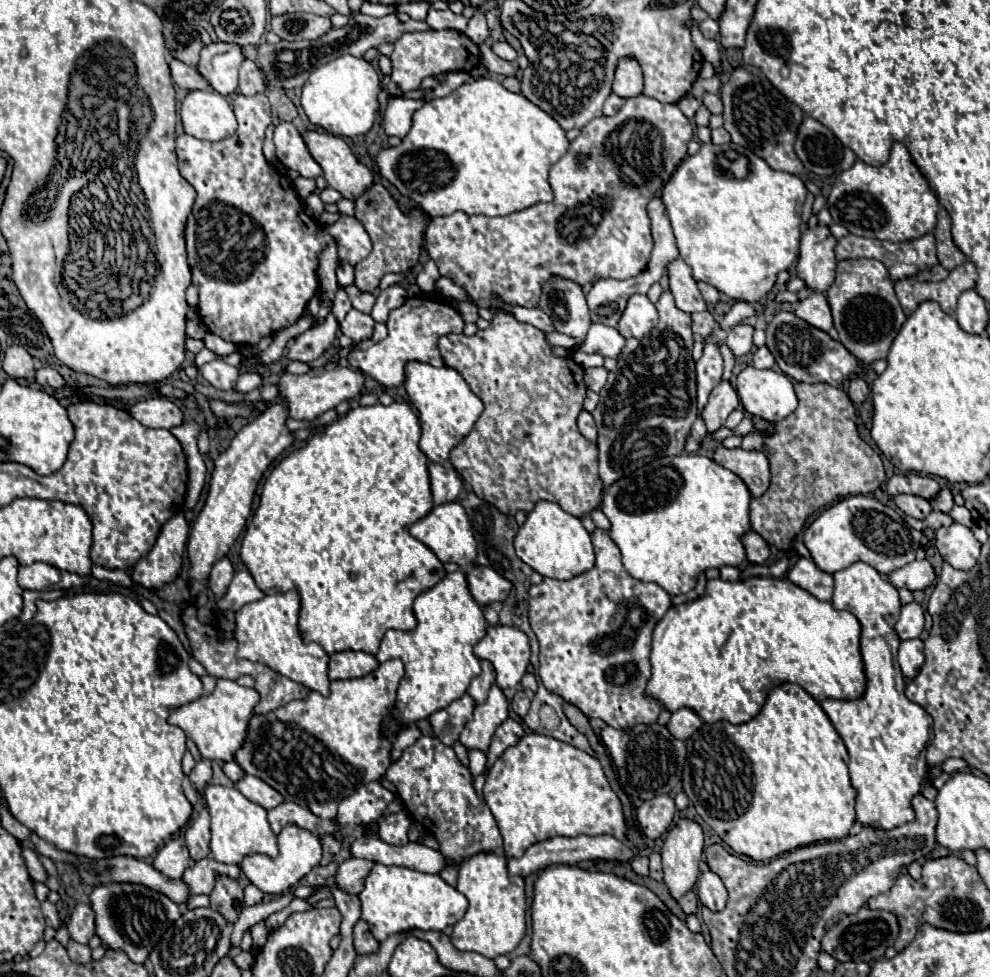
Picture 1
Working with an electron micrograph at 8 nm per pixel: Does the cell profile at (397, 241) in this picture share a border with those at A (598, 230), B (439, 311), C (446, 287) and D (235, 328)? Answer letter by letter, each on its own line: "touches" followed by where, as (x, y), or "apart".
A: touches (424, 229)
B: apart
C: apart
D: touches (369, 239)

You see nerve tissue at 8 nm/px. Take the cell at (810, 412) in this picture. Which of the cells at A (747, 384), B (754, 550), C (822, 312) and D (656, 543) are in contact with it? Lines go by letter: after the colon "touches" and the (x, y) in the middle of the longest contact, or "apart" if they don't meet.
A: touches (784, 417)
B: touches (761, 536)
C: apart
D: touches (749, 513)

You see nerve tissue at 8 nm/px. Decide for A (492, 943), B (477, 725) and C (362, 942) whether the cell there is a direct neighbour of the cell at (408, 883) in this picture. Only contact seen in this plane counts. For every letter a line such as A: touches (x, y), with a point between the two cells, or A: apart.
A: touches (467, 903)
B: apart
C: touches (369, 930)

